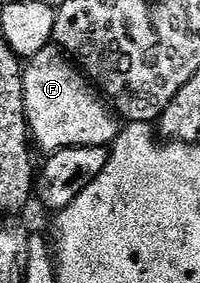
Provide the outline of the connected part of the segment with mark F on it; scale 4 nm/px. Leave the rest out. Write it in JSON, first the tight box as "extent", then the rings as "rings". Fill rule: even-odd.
{"extent":[25,45,120,152],"rings":[[[49,45],[40,47],[35,52],[34,59],[25,67],[27,79],[26,119],[30,122],[30,133],[37,149],[53,152],[69,146],[109,147],[120,133],[119,119],[112,113],[111,107],[100,97],[99,91],[95,89],[90,79],[76,65],[74,59],[61,46]]]}

